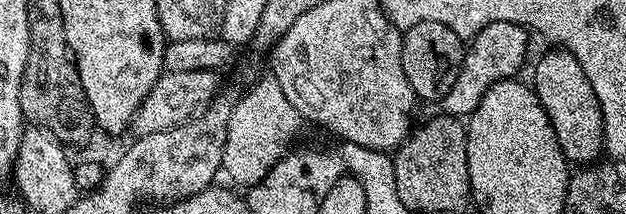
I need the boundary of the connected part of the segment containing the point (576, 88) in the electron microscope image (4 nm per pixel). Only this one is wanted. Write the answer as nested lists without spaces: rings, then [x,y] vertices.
[[[551,47],[548,50],[535,65],[533,88],[537,99],[545,115],[549,115],[551,126],[557,135],[557,143],[568,162],[594,163],[600,160],[605,149],[603,116],[597,103],[597,95],[593,95],[593,87],[585,71],[581,71],[581,63],[577,63],[572,53],[562,47]]]

